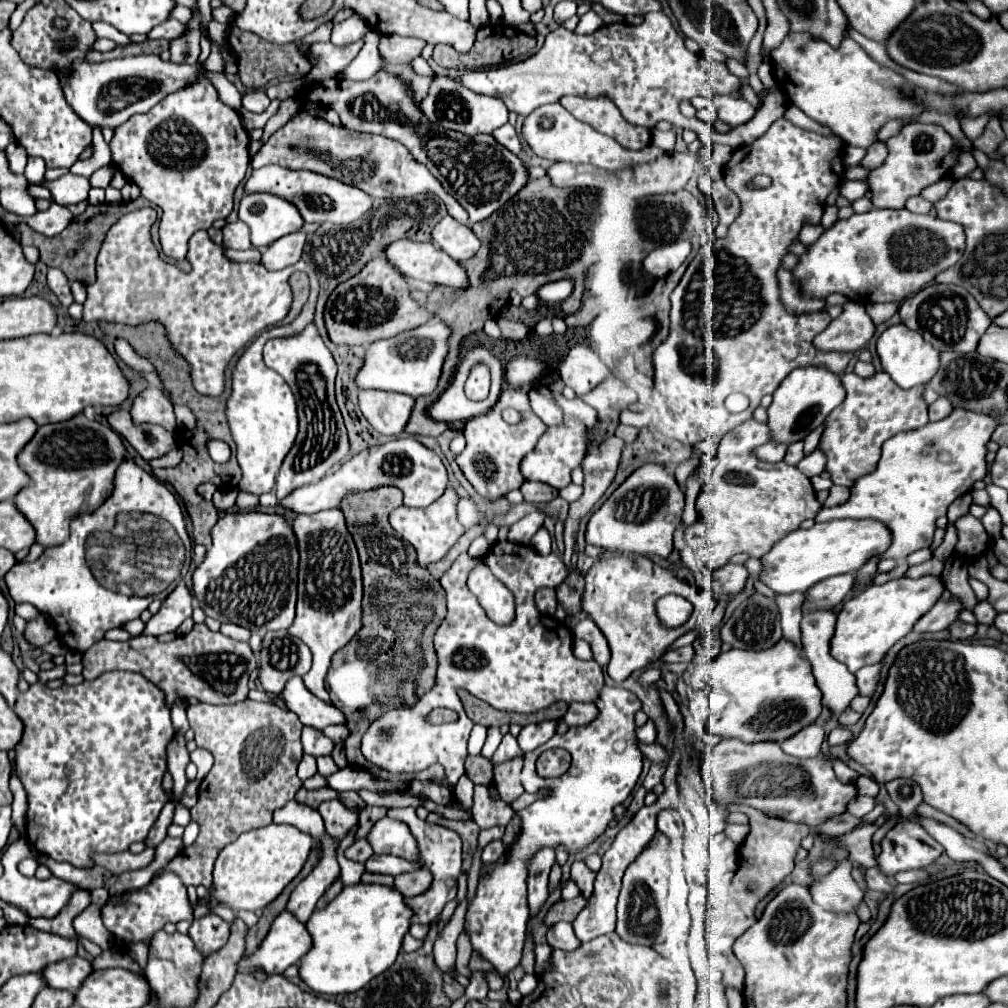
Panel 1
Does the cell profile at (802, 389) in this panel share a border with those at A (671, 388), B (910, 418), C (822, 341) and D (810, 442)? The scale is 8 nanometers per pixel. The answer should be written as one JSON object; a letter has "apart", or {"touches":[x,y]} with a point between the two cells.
{"A":{"touches":[802,367]},"B":{"touches":[842,401]},"C":"apart","D":{"touches":[813,430]}}

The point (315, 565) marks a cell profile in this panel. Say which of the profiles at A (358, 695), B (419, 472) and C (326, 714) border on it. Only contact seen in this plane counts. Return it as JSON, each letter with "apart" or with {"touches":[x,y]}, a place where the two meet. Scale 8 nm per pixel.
{"A":{"touches":[335,652]},"B":{"touches":[318,511]},"C":{"touches":[314,693]}}

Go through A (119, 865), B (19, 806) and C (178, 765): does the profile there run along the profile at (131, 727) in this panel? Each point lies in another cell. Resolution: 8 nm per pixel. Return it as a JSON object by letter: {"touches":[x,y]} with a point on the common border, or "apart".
{"A":{"touches":[107,854]},"B":{"touches":[26,796]},"C":{"touches":[166,751]}}

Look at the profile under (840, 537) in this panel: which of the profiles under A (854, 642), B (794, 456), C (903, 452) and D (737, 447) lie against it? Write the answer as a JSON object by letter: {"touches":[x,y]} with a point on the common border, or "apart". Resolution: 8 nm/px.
{"A":"apart","B":"apart","C":{"touches":[863,518]},"D":{"touches":[778,541]}}

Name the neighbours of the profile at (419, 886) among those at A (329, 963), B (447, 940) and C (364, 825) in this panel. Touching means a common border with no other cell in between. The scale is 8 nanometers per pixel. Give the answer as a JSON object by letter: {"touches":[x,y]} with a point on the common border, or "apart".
{"A":{"touches":[400,891]},"B":"apart","C":"apart"}

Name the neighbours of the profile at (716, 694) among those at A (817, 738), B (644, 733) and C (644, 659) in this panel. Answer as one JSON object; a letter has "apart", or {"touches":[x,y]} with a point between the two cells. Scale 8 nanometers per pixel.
{"A":{"touches":[797,732]},"B":"apart","C":"apart"}

